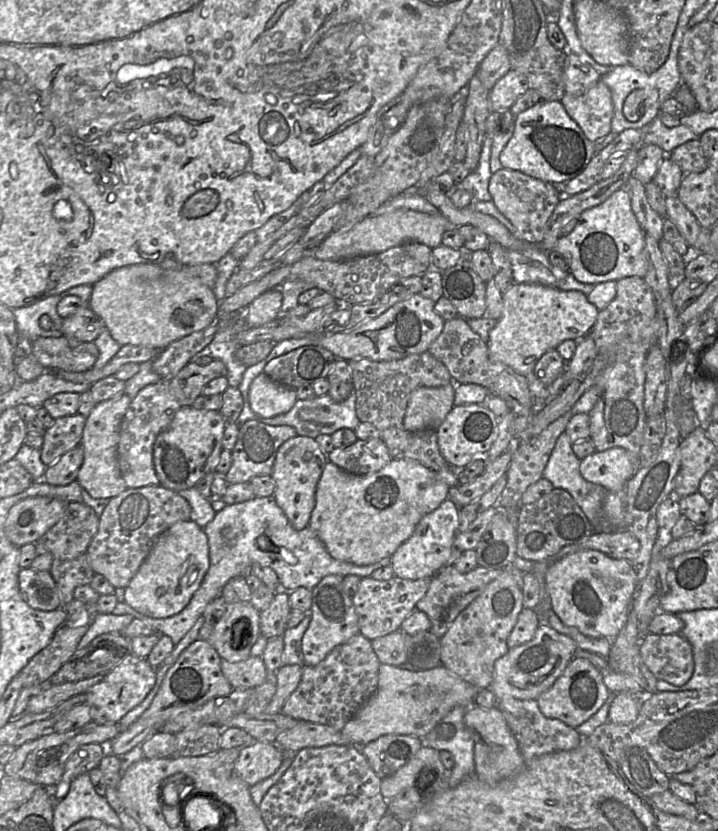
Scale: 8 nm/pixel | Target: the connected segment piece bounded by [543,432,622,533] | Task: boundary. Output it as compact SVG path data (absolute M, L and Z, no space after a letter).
M563 432L556 441L555 447L544 469L543 477L549 480L554 488L564 489L571 494L594 527L595 533L621 530L622 528L615 528L604 513L603 502L608 491L603 486L588 482L582 477L579 470L581 460L573 452L572 446L573 444L569 436Z

